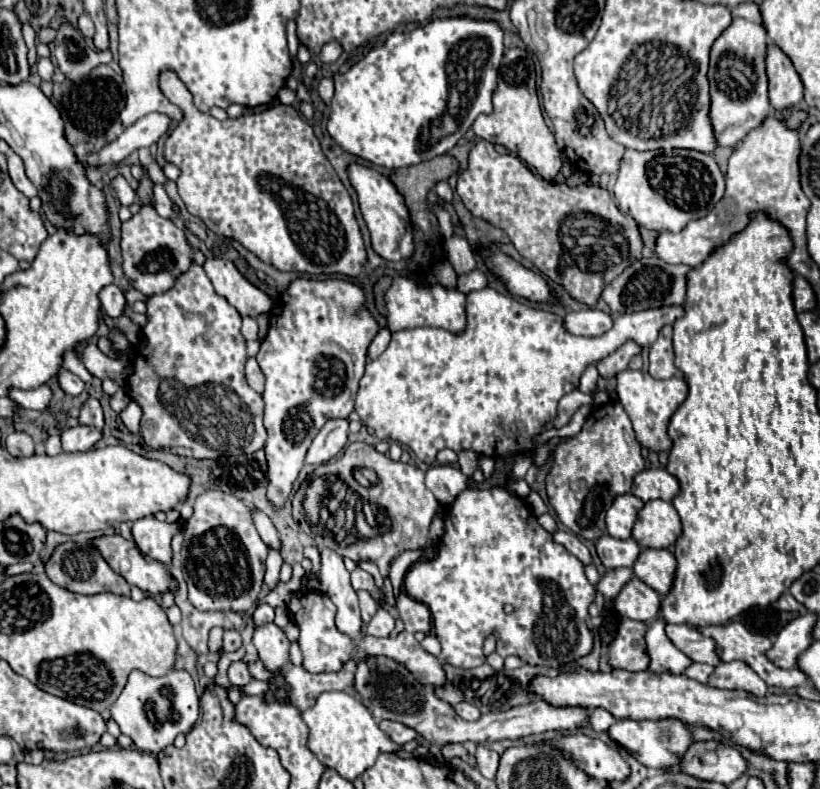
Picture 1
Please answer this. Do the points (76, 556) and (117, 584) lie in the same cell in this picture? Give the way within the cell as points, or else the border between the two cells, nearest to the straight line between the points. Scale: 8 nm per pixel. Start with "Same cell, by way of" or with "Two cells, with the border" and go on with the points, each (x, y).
Same cell, by way of (93, 558)

